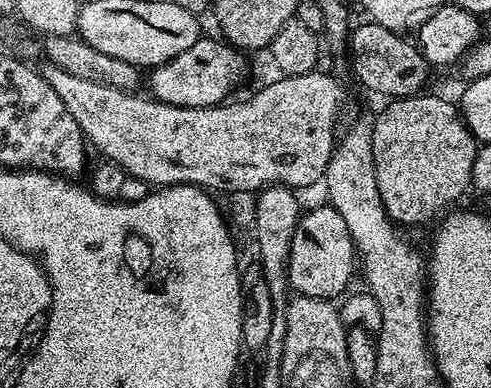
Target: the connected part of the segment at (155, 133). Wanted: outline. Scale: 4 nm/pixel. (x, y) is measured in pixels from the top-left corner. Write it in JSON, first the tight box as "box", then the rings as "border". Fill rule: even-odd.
{"box":[43,65,345,192],"border":[[[46,65],[43,73],[47,84],[59,92],[59,100],[85,133],[88,145],[98,150],[102,159],[118,165],[130,178],[148,182],[153,188],[172,188],[182,184],[190,186],[218,186],[226,192],[244,190],[260,192],[269,186],[315,185],[325,176],[325,169],[333,155],[334,145],[339,137],[337,113],[345,94],[341,86],[329,74],[314,72],[290,78],[278,77],[278,82],[265,86],[254,98],[246,102],[226,101],[219,106],[187,108],[158,102],[152,97],[140,98],[140,93],[107,88],[107,84],[94,84],[63,72],[63,68]]]}

